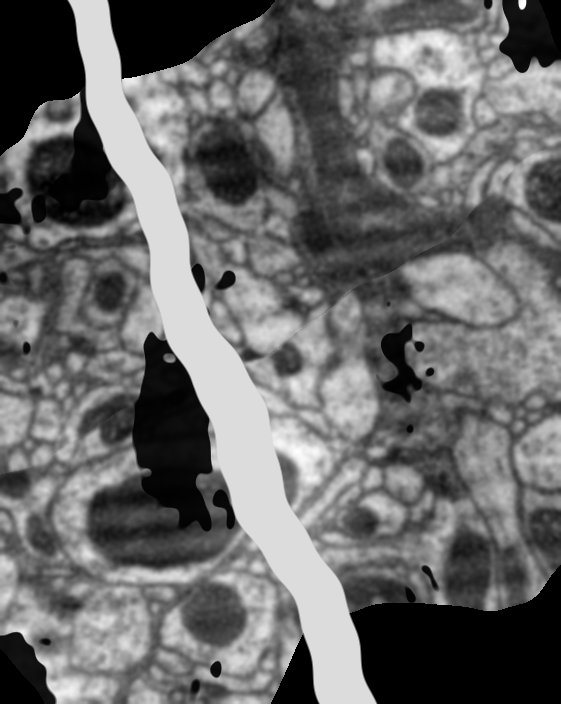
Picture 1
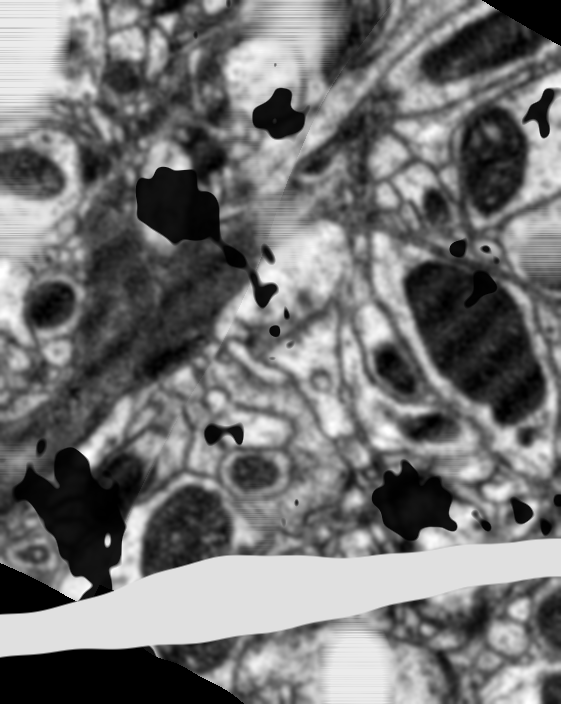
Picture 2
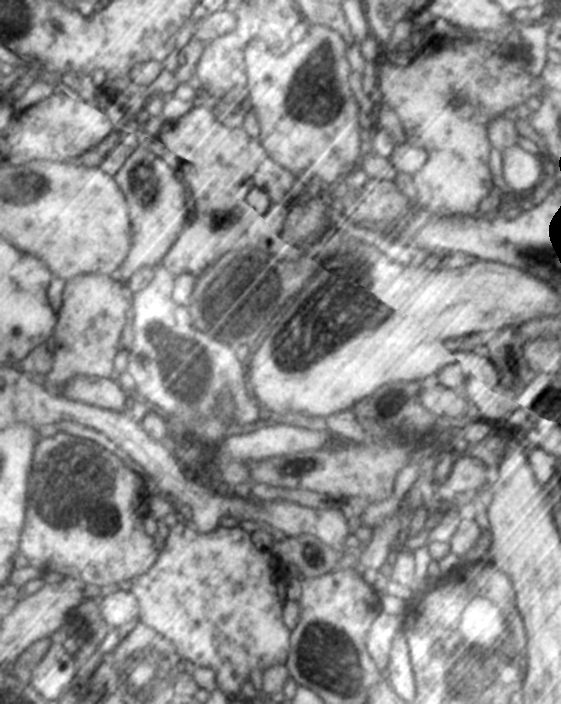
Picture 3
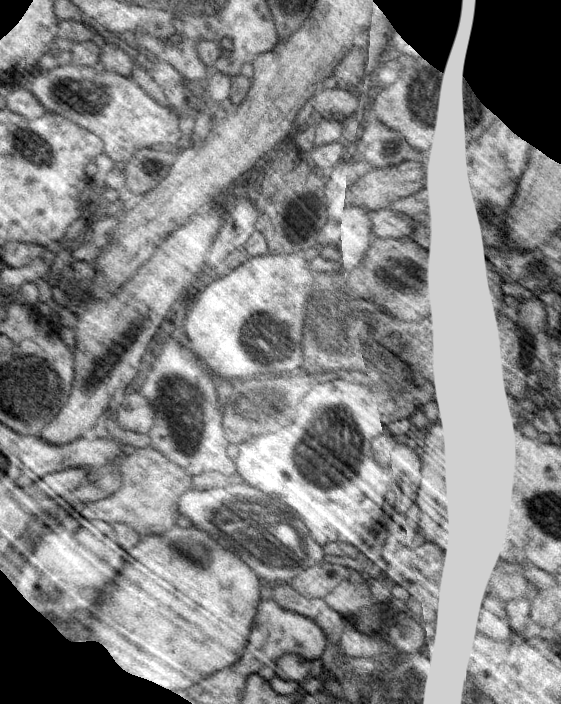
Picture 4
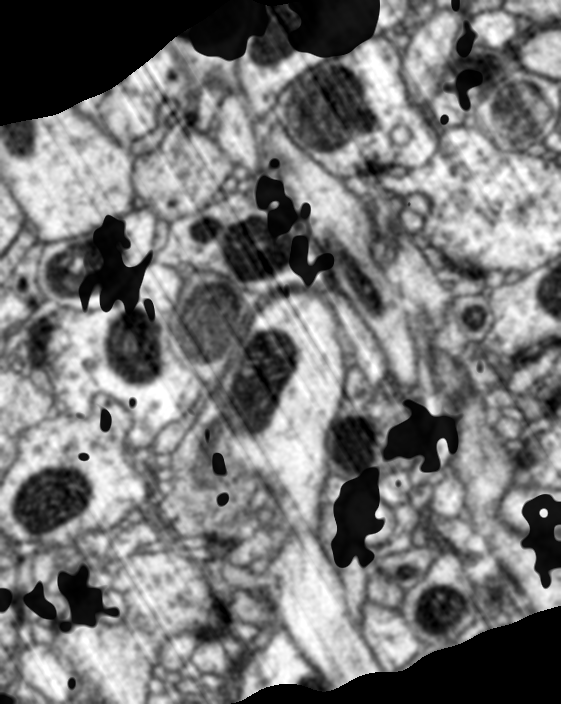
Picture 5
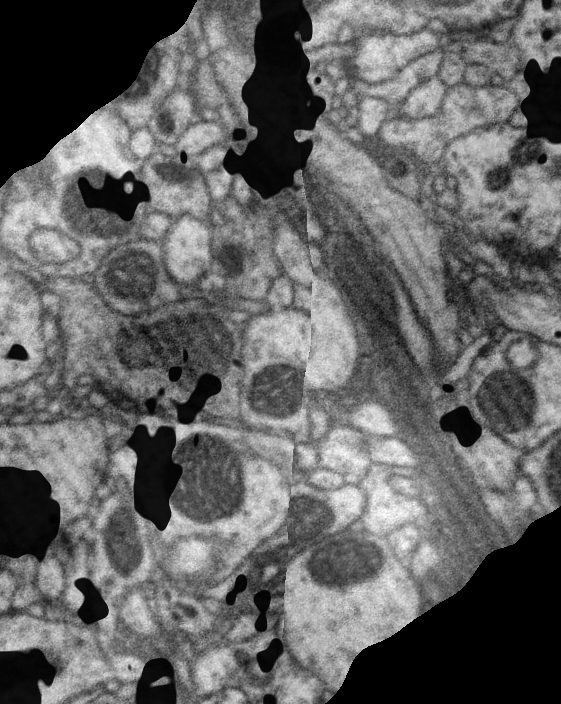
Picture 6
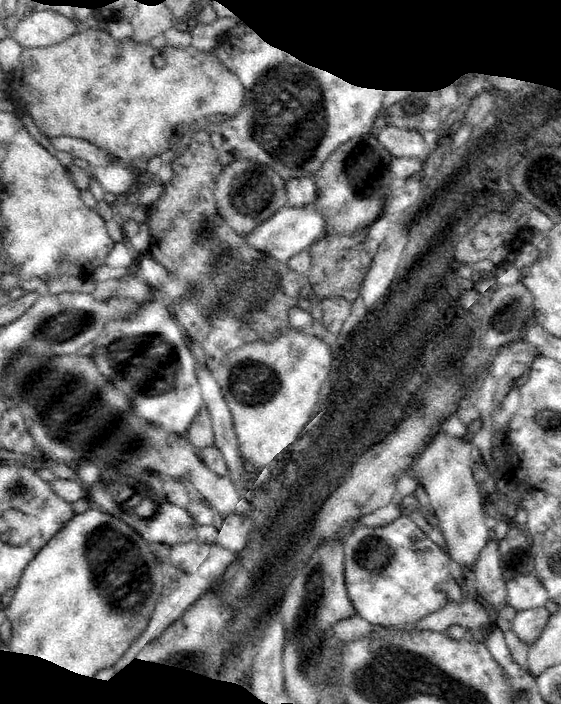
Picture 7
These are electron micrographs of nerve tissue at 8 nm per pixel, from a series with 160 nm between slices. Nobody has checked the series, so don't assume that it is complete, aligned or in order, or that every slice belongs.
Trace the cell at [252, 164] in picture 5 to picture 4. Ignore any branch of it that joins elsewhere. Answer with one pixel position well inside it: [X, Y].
[59, 483]

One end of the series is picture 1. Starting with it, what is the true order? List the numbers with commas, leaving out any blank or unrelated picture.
1, 2, 7, 6, 4, 5, 3

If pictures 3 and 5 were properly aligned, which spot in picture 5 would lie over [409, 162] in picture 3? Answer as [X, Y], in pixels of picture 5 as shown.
[156, 546]

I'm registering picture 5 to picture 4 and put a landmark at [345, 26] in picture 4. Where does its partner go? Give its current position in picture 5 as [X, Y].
[514, 561]

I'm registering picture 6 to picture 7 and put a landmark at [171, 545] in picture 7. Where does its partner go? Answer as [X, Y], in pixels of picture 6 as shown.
[365, 513]

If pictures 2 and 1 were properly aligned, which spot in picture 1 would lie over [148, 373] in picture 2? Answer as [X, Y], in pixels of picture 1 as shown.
[311, 229]

